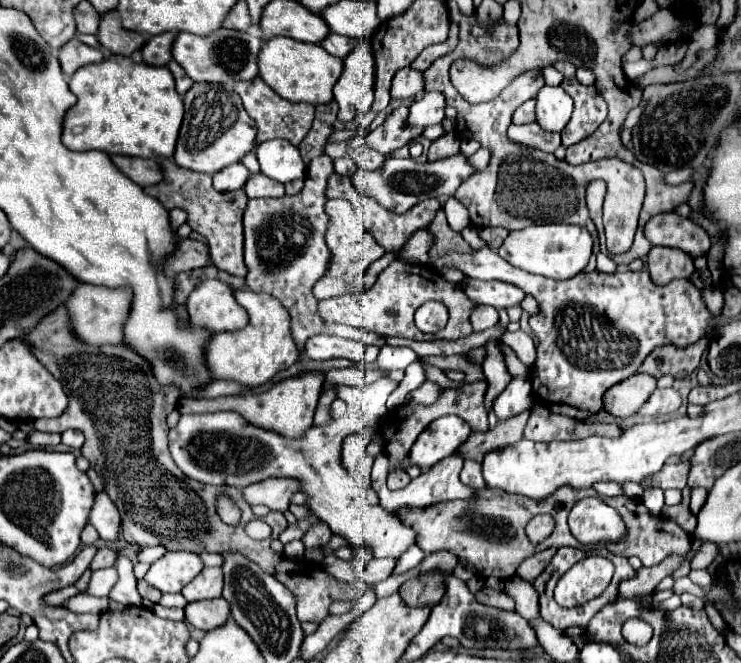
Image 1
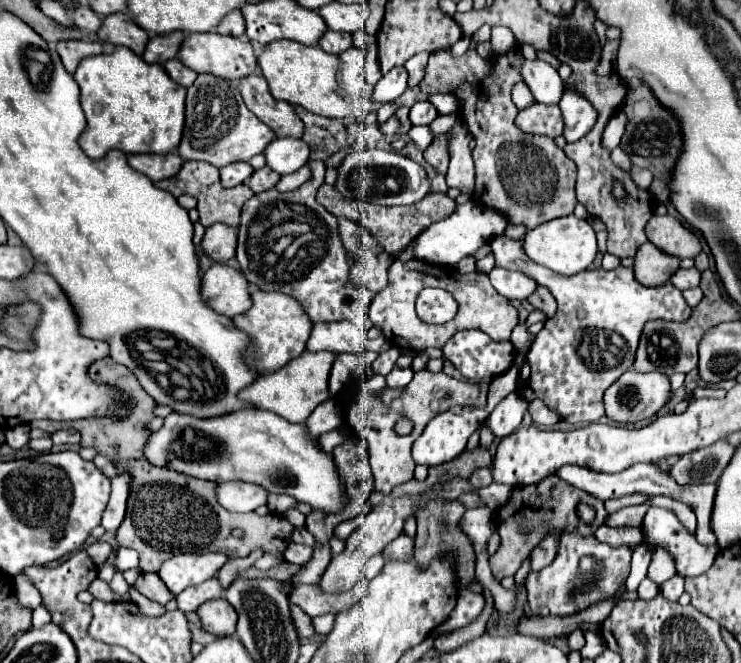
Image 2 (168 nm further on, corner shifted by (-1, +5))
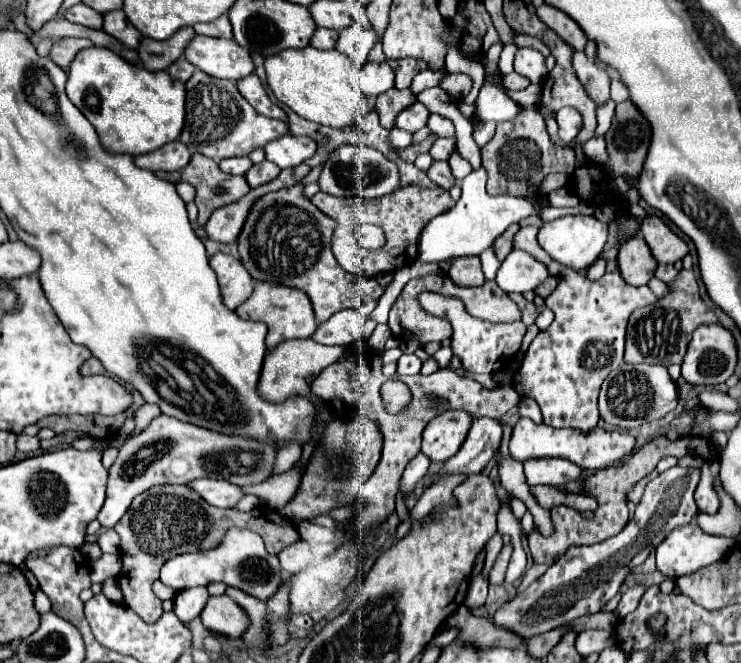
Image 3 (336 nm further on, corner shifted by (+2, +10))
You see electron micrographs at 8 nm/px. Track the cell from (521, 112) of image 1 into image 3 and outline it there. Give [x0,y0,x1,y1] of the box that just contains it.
[502,73,530,91]

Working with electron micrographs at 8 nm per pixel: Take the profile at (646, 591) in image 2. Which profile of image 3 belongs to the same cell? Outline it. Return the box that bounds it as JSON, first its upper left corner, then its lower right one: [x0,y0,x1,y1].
[616,585,644,619]

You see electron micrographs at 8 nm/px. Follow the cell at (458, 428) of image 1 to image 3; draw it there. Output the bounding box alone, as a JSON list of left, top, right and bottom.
[422,411,472,463]

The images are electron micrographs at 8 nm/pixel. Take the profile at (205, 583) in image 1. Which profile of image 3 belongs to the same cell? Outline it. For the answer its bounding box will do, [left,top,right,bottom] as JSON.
[174,587,208,623]

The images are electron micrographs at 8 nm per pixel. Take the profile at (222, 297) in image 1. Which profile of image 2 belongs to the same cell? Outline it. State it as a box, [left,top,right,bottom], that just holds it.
[201,264,251,318]

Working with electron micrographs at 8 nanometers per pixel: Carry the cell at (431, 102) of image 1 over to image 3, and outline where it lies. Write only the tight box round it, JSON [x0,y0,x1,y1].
[394,103,428,133]

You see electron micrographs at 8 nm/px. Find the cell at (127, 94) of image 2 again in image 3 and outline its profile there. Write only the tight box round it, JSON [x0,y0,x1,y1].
[66,47,186,157]

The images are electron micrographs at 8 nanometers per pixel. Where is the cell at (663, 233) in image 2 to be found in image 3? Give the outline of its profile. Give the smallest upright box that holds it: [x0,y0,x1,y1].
[640,217,688,265]

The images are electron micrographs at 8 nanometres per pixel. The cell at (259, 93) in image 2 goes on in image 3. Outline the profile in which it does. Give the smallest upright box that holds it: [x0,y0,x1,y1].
[236,73,286,121]

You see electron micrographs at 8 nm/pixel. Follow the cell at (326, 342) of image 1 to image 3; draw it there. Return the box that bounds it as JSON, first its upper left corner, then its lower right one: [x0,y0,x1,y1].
[312,309,364,345]

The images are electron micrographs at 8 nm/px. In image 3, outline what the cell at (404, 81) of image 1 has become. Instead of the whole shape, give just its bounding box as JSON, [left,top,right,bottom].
[352,63,394,97]

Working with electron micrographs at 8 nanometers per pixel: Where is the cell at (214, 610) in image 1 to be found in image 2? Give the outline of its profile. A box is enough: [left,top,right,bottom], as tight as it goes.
[197,598,237,636]

